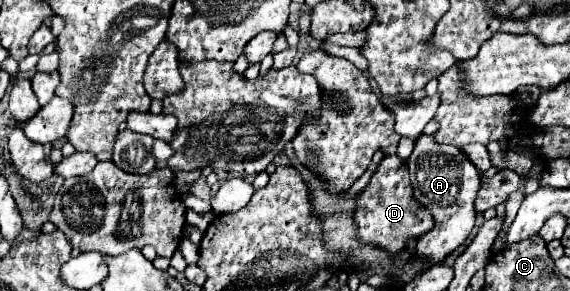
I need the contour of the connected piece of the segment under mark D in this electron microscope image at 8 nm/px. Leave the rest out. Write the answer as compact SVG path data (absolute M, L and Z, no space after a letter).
M384 156L378 170L374 172L370 184L356 200L356 226L360 228L360 238L368 244L376 244L390 254L404 250L410 236L422 236L432 228L432 216L412 198L412 186L408 178L406 162L398 156Z

